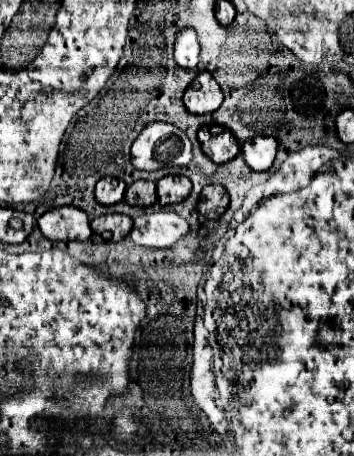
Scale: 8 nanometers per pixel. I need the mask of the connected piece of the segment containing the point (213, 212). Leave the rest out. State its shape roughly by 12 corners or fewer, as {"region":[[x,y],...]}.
{"region":[[224,186],[202,190],[198,212],[216,220],[226,212],[230,198]]}

